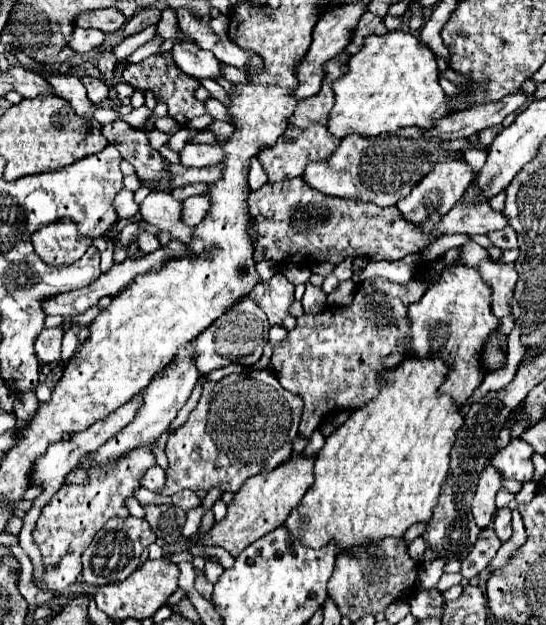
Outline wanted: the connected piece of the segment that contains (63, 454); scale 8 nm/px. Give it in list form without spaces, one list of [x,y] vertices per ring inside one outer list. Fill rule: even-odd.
[[[143,391],[137,393],[137,397],[133,397],[133,401],[127,401],[125,405],[121,405],[121,409],[115,409],[113,413],[109,413],[109,417],[105,417],[105,419],[93,423],[89,429],[85,429],[85,431],[81,431],[81,433],[75,433],[69,441],[59,441],[57,445],[51,445],[51,447],[47,449],[47,453],[45,453],[41,459],[37,459],[37,463],[33,465],[31,483],[33,483],[33,485],[43,485],[45,491],[43,491],[43,495],[39,495],[39,497],[33,501],[31,511],[23,517],[23,527],[21,527],[21,533],[19,533],[19,545],[27,551],[31,563],[33,563],[33,581],[35,581],[35,583],[43,583],[43,579],[45,579],[45,565],[43,565],[43,561],[41,561],[41,551],[37,549],[37,543],[33,541],[33,525],[35,525],[35,521],[37,521],[37,517],[39,517],[39,513],[41,513],[41,509],[43,509],[43,505],[49,503],[49,499],[51,499],[51,497],[57,493],[57,489],[63,485],[63,477],[77,465],[77,461],[79,461],[87,451],[97,451],[101,445],[105,445],[105,441],[109,441],[109,437],[115,437],[125,425],[129,425],[129,421],[133,421],[133,417],[137,415],[137,409],[141,407],[141,401],[143,401]]]

